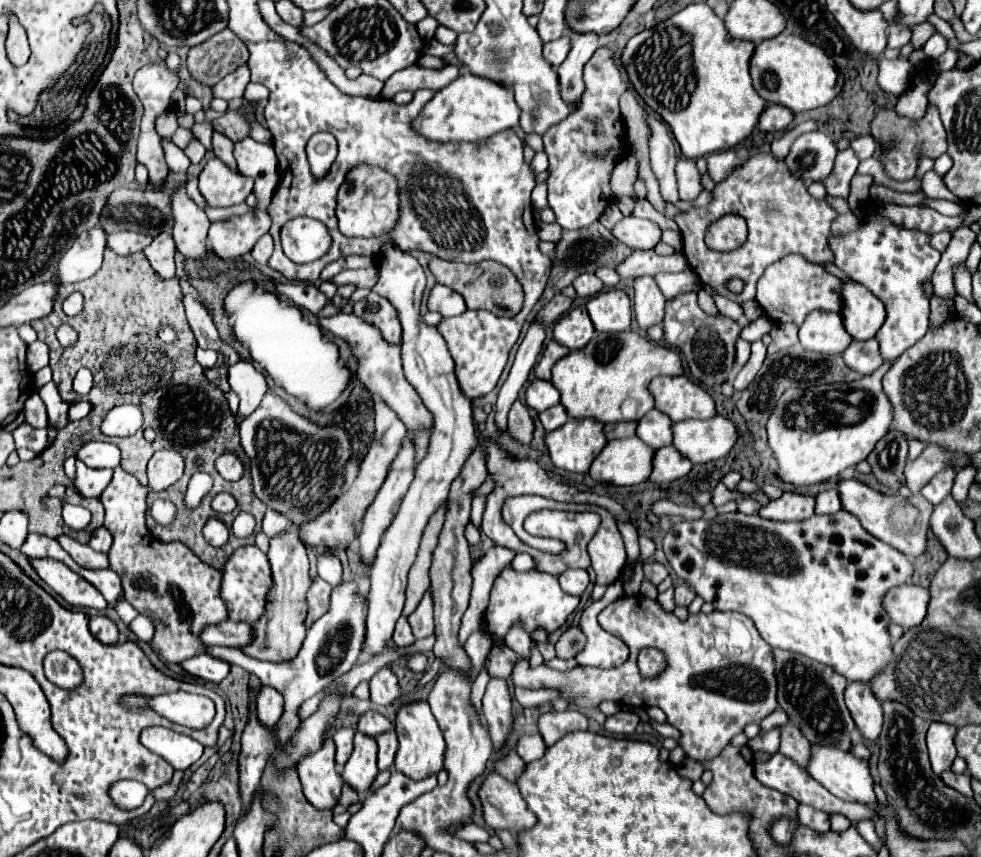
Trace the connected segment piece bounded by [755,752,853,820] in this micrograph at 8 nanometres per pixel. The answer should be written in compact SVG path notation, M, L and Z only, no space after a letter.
M773 754L765 762L755 762L755 776L761 784L793 796L797 802L811 804L823 812L841 812L853 820L853 802L841 800L815 782L797 762L783 754Z

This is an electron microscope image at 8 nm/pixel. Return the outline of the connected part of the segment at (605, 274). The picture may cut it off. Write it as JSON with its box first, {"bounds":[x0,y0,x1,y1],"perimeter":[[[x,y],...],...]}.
{"bounds":[595,268,619,288],"perimeter":[[[599,268],[595,274],[597,274],[597,276],[603,280],[603,284],[609,286],[609,288],[619,282],[619,276],[615,276],[615,270],[613,270],[613,268]]]}

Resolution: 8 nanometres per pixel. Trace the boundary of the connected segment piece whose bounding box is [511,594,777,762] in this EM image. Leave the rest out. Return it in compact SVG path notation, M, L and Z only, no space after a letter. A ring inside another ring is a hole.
M623 596L615 602L611 602L601 614L599 614L599 626L623 640L629 648L629 658L615 668L597 668L597 666L575 666L571 670L559 672L547 666L529 668L527 662L519 662L511 674L511 680L515 686L521 688L553 688L559 690L559 696L567 700L569 704L587 710L597 708L605 700L613 700L617 704L629 704L629 706L659 706L667 714L667 722L673 724L681 732L681 748L685 750L687 758L695 762L713 760L721 754L725 746L729 746L731 738L735 734L741 734L741 730L751 722L761 722L765 716L769 716L777 708L777 680L771 660L771 646L765 644L765 640L759 636L755 624L739 614L739 612L711 612L711 614L691 614L687 622L681 622L675 614L663 612L657 600L651 600L647 596ZM645 646L657 646L665 652L667 668L657 678L643 678L637 668L637 654Z

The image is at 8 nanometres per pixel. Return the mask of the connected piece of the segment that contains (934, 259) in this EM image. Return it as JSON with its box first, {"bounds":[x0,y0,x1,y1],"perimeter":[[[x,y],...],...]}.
{"bounds":[829,216,941,360],"perimeter":[[[867,216],[859,230],[843,238],[829,238],[829,244],[835,252],[835,266],[847,272],[855,282],[861,282],[885,304],[887,320],[875,338],[883,360],[897,360],[911,344],[915,344],[915,340],[919,340],[919,336],[923,336],[923,332],[927,332],[929,298],[923,294],[921,284],[931,278],[941,254],[927,244],[925,232],[895,228],[893,224],[887,224],[887,220],[871,220],[871,216]]]}

